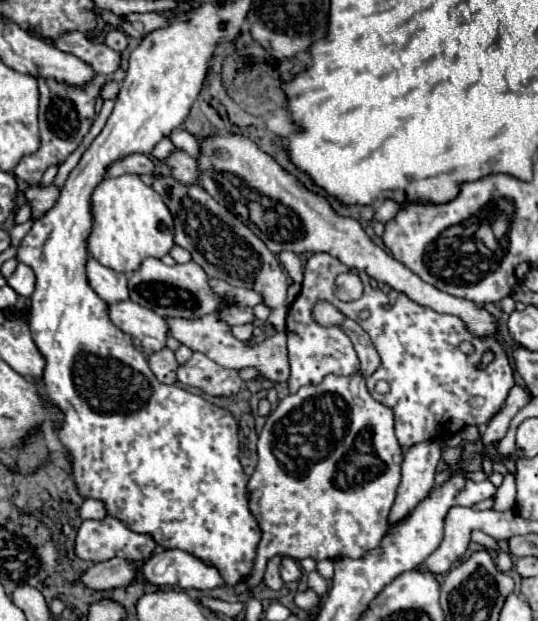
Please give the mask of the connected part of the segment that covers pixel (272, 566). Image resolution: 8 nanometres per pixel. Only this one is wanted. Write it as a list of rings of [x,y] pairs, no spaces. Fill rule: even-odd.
[[[275,555],[273,559],[269,559],[267,569],[265,569],[265,579],[263,579],[267,583],[267,587],[271,587],[275,591],[283,587],[283,579],[279,575],[279,563],[281,563],[281,557],[279,555]]]

